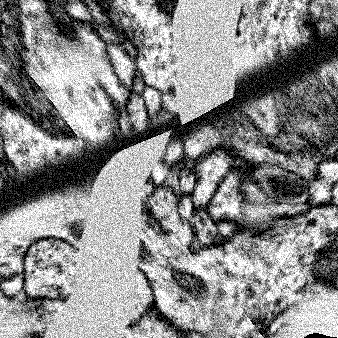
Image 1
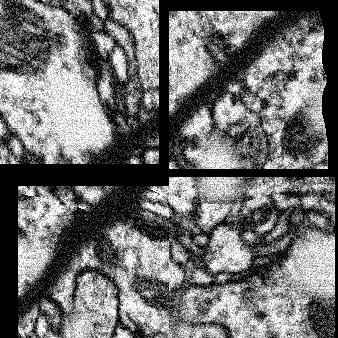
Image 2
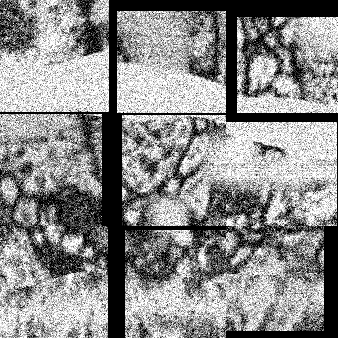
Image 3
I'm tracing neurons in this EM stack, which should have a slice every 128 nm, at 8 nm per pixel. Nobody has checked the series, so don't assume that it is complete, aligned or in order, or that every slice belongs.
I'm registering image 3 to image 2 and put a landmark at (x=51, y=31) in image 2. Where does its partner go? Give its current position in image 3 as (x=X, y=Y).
(x=54, y=19)

